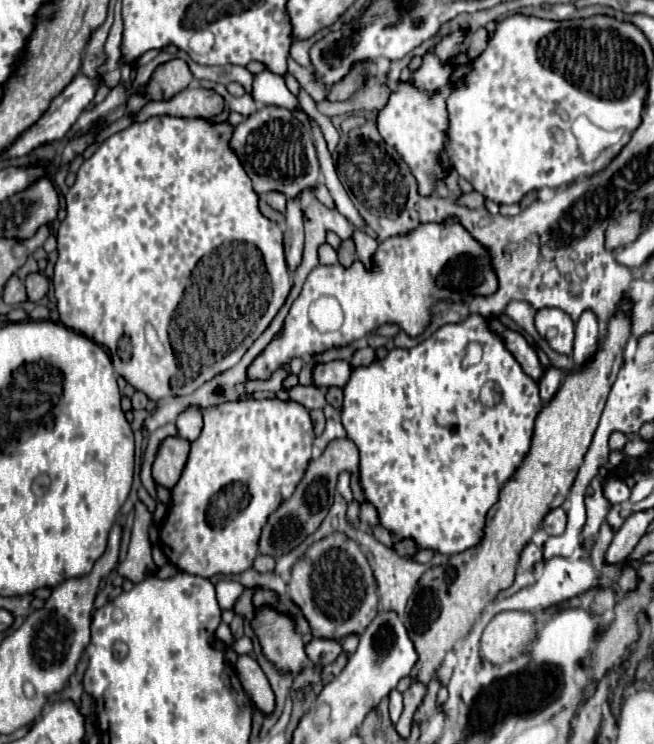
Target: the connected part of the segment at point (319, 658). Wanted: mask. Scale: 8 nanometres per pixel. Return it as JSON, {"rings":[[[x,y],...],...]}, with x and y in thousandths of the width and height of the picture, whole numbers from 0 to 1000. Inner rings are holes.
{"rings":[[[480,858],[468,866],[468,882],[480,895],[502,895],[514,887],[514,882],[523,876],[520,863],[514,860],[495,860],[495,858]]]}

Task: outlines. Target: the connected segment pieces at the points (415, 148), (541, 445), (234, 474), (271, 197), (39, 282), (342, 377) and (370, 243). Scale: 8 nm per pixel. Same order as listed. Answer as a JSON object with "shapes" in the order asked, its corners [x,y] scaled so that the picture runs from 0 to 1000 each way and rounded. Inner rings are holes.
{"shapes":[[[[706,40],[679,48],[676,56],[667,62],[667,73],[651,73],[648,86],[636,97],[630,97],[630,105],[599,118],[593,140],[575,156],[581,180],[624,218],[642,247],[642,258],[664,258],[664,242],[679,239],[670,212],[679,210],[679,172],[685,169],[679,134],[685,132],[685,124],[691,124],[688,99],[694,94],[691,89],[682,86],[682,78],[694,75],[694,62],[703,59],[706,51],[709,51]]],[[[960,406],[948,409],[948,425],[930,435],[930,446],[917,462],[917,478],[899,500],[869,500],[859,522],[847,538],[829,548],[820,562],[813,602],[807,618],[789,632],[783,645],[768,656],[758,683],[746,688],[743,720],[728,737],[691,747],[679,761],[654,763],[648,772],[648,785],[636,788],[624,809],[618,828],[621,844],[636,866],[639,890],[630,898],[636,914],[654,919],[664,911],[667,898],[676,892],[682,876],[703,863],[746,809],[752,809],[765,793],[774,793],[786,782],[789,758],[801,734],[813,726],[817,715],[829,707],[832,694],[859,680],[865,672],[893,610],[905,594],[914,575],[917,556],[924,551],[933,519],[951,492],[951,473],[960,460]],[[642,820],[642,823],[639,823]]],[[[373,538],[373,540],[343,540],[336,546],[324,546],[312,554],[312,575],[303,591],[294,594],[294,605],[291,605],[291,616],[287,624],[281,629],[281,640],[275,642],[275,651],[269,651],[269,656],[263,656],[263,680],[260,688],[254,694],[254,699],[248,702],[245,710],[245,728],[248,734],[257,739],[251,742],[254,750],[269,758],[275,766],[297,772],[297,774],[312,774],[321,777],[327,772],[343,772],[343,774],[361,774],[373,766],[379,766],[388,755],[388,750],[394,747],[391,742],[391,726],[398,723],[398,710],[407,704],[410,694],[434,675],[446,667],[446,661],[453,659],[456,648],[462,645],[468,626],[477,616],[477,591],[480,591],[480,575],[477,575],[477,565],[471,559],[471,551],[456,543],[456,540],[434,540],[434,538]]],[[[410,258],[407,261],[407,272],[410,272],[413,280],[419,280],[419,282],[434,288],[434,282],[437,282],[437,263],[434,261],[428,261],[428,258]]],[[[43,368],[40,371],[40,395],[43,395],[43,403],[49,406],[58,406],[61,401],[67,401],[67,395],[73,392],[73,374],[67,368]]],[[[508,484],[502,489],[486,489],[480,495],[480,519],[486,519],[486,522],[505,522],[505,519],[526,522],[526,516],[535,508],[535,500],[538,500],[538,492],[529,484]]],[[[544,309],[541,312],[541,325],[544,325],[544,339],[547,339],[547,347],[557,349],[563,355],[563,349],[569,347],[569,339],[575,339],[575,320],[569,320],[566,315],[554,312],[554,309]]]]}

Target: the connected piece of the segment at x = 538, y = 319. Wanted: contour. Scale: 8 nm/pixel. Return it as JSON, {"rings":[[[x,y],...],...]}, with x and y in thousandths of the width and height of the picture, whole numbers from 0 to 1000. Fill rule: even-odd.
{"rings":[[[829,414],[817,425],[823,449],[838,460],[838,465],[856,476],[872,478],[878,462],[878,433],[869,422],[850,414]]]}

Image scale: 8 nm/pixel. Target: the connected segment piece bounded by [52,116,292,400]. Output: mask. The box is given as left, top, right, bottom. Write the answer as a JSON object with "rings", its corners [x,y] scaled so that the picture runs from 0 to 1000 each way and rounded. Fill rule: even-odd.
{"rings":[[[235,156],[223,164],[205,164],[202,169],[196,169],[187,177],[177,177],[174,183],[168,183],[144,207],[141,212],[128,215],[128,220],[119,228],[116,245],[113,250],[104,255],[101,261],[101,296],[92,301],[89,306],[89,349],[86,349],[86,363],[83,363],[83,398],[86,398],[86,411],[92,419],[92,433],[101,441],[110,441],[135,454],[144,454],[147,462],[165,468],[171,487],[174,487],[174,497],[180,505],[187,505],[205,524],[220,527],[229,538],[245,538],[260,532],[260,508],[269,500],[269,481],[266,473],[260,468],[260,457],[257,457],[257,438],[260,430],[266,425],[266,417],[272,414],[278,398],[281,398],[281,387],[291,376],[291,368],[297,363],[297,358],[303,355],[303,349],[312,341],[321,341],[324,336],[330,336],[336,328],[349,325],[349,495],[355,495],[358,489],[367,487],[367,481],[373,478],[373,473],[385,465],[385,460],[404,446],[404,441],[416,433],[416,427],[422,425],[425,414],[434,409],[440,392],[443,392],[443,371],[440,366],[431,363],[431,374],[425,376],[425,382],[419,382],[413,376],[413,366],[404,360],[404,341],[431,341],[434,347],[434,333],[431,333],[431,309],[425,306],[422,298],[404,293],[394,282],[394,261],[385,253],[385,242],[379,239],[379,234],[373,231],[367,215],[361,215],[361,207],[349,199],[349,183],[355,180],[355,169],[352,167],[333,167],[324,169],[318,161],[281,161],[281,159],[266,159],[266,156]],[[229,433],[239,446],[245,460],[257,468],[254,478],[235,478],[229,470],[223,470],[223,457],[220,457],[220,435]],[[193,465],[202,465],[202,476],[199,484],[193,487]]]}

